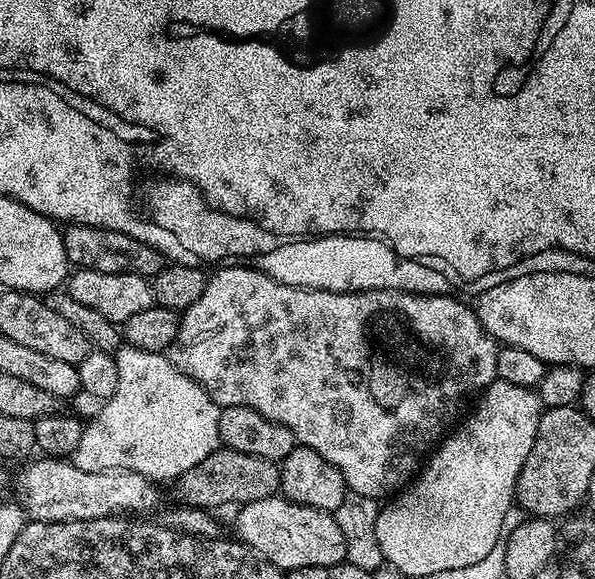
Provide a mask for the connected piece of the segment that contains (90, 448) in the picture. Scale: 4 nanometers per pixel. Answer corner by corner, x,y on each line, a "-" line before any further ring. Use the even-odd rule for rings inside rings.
122,346
117,349
116,359
120,386
99,407
98,417
83,427
72,463
89,472
126,468
155,482
177,481
220,446
222,409
204,388
170,361
169,355

